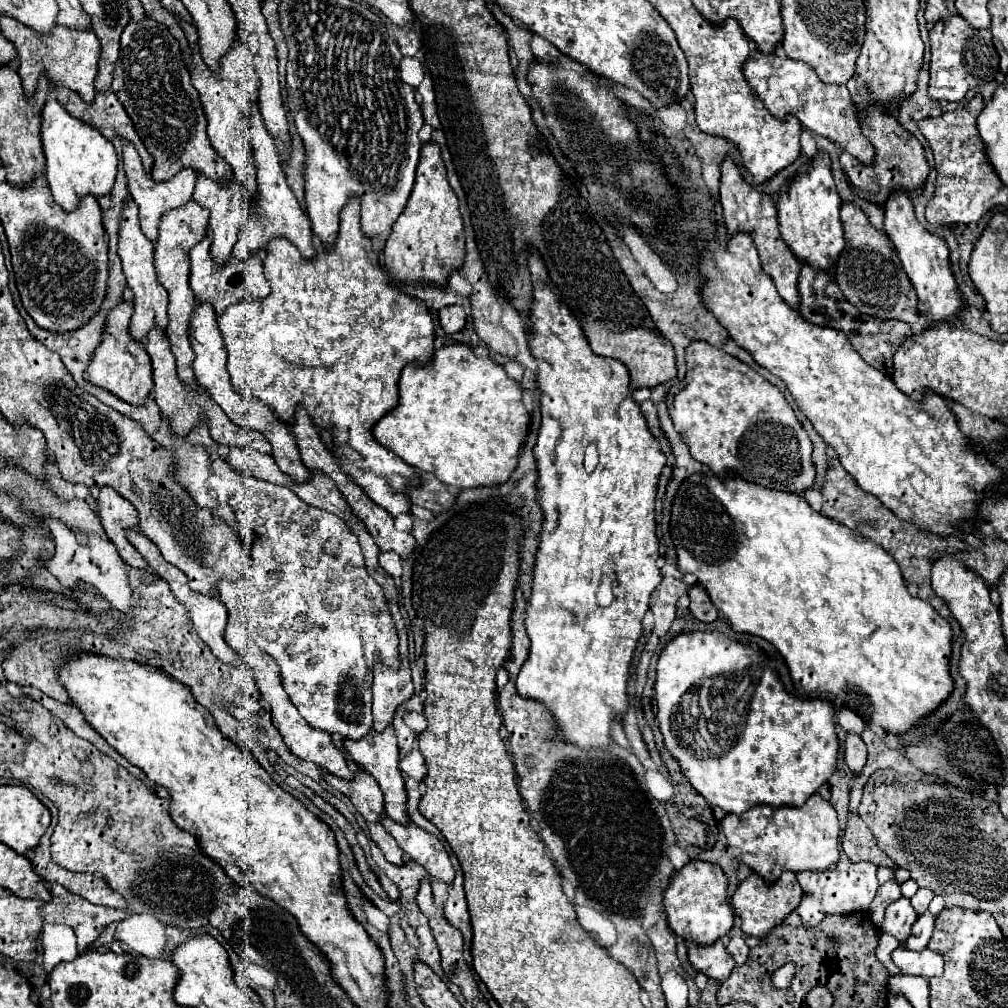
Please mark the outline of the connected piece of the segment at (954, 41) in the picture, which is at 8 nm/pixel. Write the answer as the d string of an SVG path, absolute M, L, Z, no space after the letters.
M951 16L935 24L929 32L931 40L931 66L929 66L929 96L933 100L961 102L965 94L985 82L995 80L999 72L999 54L991 42L991 30L975 30L961 16Z

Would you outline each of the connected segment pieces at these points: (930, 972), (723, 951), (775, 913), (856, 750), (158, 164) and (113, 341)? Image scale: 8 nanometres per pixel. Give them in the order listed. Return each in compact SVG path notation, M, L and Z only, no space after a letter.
M899 946L891 954L891 958L903 974L923 976L927 980L943 974L943 958L937 952L931 952L929 948L925 948L921 952L911 952L911 950L905 950L903 946Z
M721 940L707 948L695 948L695 944L691 944L689 962L697 972L703 972L707 978L717 982L725 982L735 968L735 960Z
M783 872L781 878L775 880L773 884L767 884L759 874L751 874L737 886L731 904L741 918L743 932L747 936L763 938L775 924L779 924L787 914L791 914L799 906L799 896L801 896L801 888L793 872Z
M849 734L849 740L847 740L847 746L845 746L845 762L847 766L851 768L851 772L857 776L865 762L867 762L867 748L865 744L859 740L857 734Z
M145 16L139 24L125 26L111 88L153 156L153 180L169 180L179 168L207 172L213 180L233 176L231 166L215 152L207 138L205 114L185 68L179 40L163 24Z
M121 300L115 308L109 310L107 322L105 322L105 328L101 334L101 342L95 348L95 352L91 354L91 360L85 368L85 380L99 388L113 392L121 400L137 406L137 404L145 402L145 398L149 396L149 392L153 388L153 368L151 368L149 354L145 350L145 344L143 342L139 344L139 340L135 340L129 334L131 314L133 314L133 304L127 300Z

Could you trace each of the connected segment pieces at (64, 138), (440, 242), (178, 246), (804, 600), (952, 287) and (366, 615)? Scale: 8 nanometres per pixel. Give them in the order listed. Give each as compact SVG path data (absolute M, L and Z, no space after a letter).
M45 100L41 110L41 142L45 154L45 178L51 194L65 210L75 208L81 196L109 194L117 174L117 152L113 144L91 124L73 118L57 100Z
M429 140L421 148L417 164L417 178L409 202L391 228L391 236L385 242L383 260L391 278L401 282L433 282L445 286L453 270L461 268L465 258L465 234L463 220L457 208L457 196L449 186L445 164L441 160L439 144Z
M189 200L187 204L165 212L159 220L159 236L155 240L155 254L153 254L157 280L169 292L169 324L167 324L165 332L171 342L171 350L177 358L177 372L179 372L181 380L187 382L189 386L197 386L193 370L191 370L193 350L187 340L189 316L191 316L191 308L195 304L195 294L191 292L191 286L189 286L189 248L193 244L197 244L203 238L203 234L207 232L207 220L209 220L207 208L203 208L195 200Z
M691 474L685 478L673 498L671 504L671 538L677 550L677 568L681 572L691 572L697 576L699 584L707 590L711 602L717 610L729 620L735 632L747 632L769 640L785 658L795 688L801 694L811 692L831 692L835 694L845 706L855 710L859 716L869 718L869 724L879 726L883 732L907 732L919 718L933 712L953 690L953 680L949 674L949 656L951 656L951 626L947 620L939 618L937 612L919 598L913 598L907 592L903 582L901 570L895 560L883 552L875 542L865 540L859 532L849 530L847 526L823 516L821 512L813 510L807 500L795 492L779 492L773 488L765 488L753 482L747 482L739 476L715 476L715 474Z
M903 190L893 192L887 202L883 204L885 210L885 232L891 238L901 264L909 276L909 280L913 282L915 290L917 290L917 298L919 298L919 312L923 312L931 322L937 320L951 320L957 316L959 306L963 304L961 294L957 290L957 282L953 278L951 272L951 264L949 264L949 248L945 244L943 238L927 232L913 210L913 204L909 200L909 196Z
M247 478L243 484L243 490L235 492L233 496L229 496L229 506L233 508L235 520L239 524L239 528L243 532L253 532L255 541L251 549L251 564L255 564L255 576L249 576L249 588L257 588L257 604L251 604L251 616L245 622L245 630L239 630L237 638L247 636L249 640L253 640L261 650L265 650L269 656L273 656L273 660L279 664L281 668L281 678L283 678L283 688L289 694L291 702L297 706L297 710L301 712L301 716L315 728L325 730L329 734L343 734L345 738L353 738L359 740L363 738L371 728L373 728L373 718L371 718L371 684L373 684L373 654L379 652L381 658L385 660L385 664L389 664L391 668L399 668L399 654L397 654L397 632L393 628L391 622L391 614L383 596L383 590L379 588L379 584L367 574L365 564L363 564L363 554L359 548L357 538L353 536L353 532L345 526L343 520L339 520L337 516L333 516L331 512L319 510L315 506L309 506L307 502L303 502L295 492L291 492L291 488L285 486L277 486L277 484L269 484L257 478Z

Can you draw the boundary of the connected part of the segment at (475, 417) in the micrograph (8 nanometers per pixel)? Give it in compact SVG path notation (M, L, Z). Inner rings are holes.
M447 344L433 352L429 362L407 364L399 380L399 404L373 428L375 440L395 452L409 466L435 474L443 484L475 488L505 482L517 466L519 448L525 442L529 412L521 402L519 384L507 376L503 366L481 360L467 344Z

